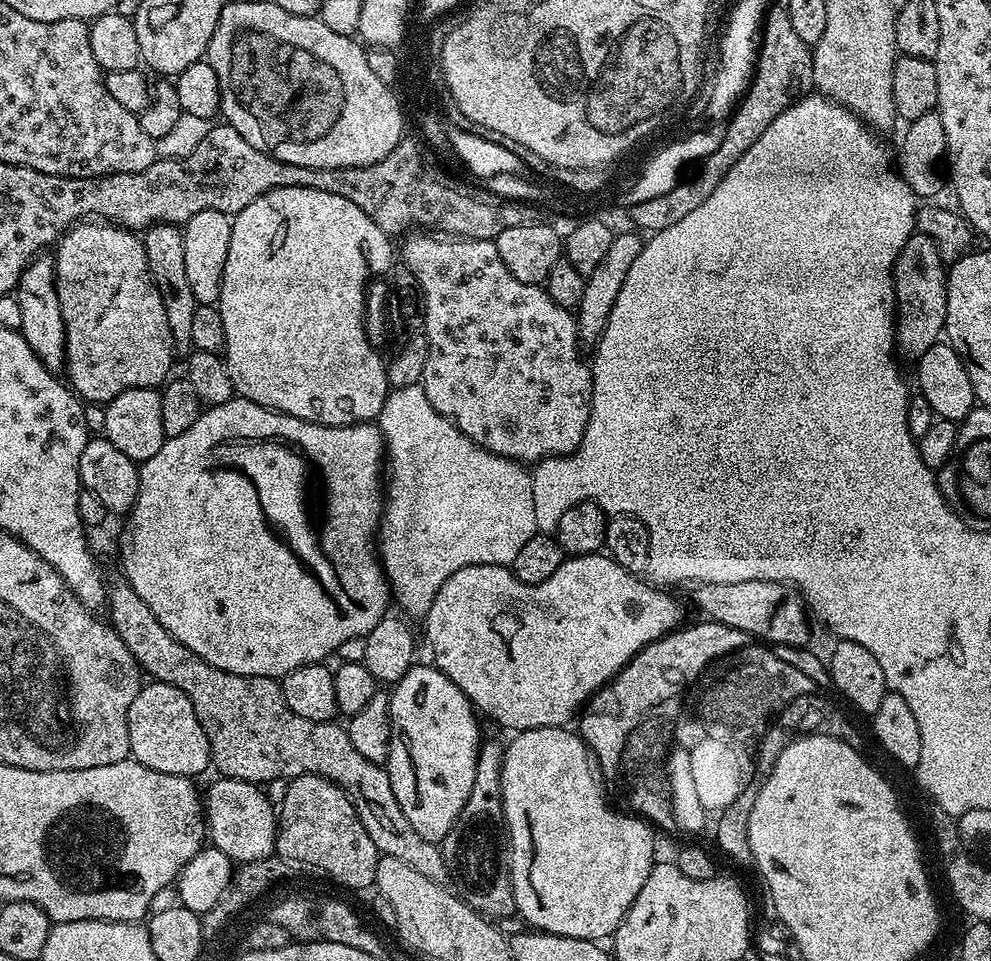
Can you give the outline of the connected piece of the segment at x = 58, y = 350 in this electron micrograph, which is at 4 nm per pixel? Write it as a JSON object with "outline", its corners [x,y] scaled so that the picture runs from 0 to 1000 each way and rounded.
{"outline":[[[41,264],[24,278],[14,307],[18,319],[22,323],[22,339],[18,342],[19,345],[26,352],[30,364],[38,368],[38,373],[49,386],[60,388],[66,382],[69,369],[67,368],[67,339],[63,335],[63,318],[59,316],[57,281],[51,265]]]}

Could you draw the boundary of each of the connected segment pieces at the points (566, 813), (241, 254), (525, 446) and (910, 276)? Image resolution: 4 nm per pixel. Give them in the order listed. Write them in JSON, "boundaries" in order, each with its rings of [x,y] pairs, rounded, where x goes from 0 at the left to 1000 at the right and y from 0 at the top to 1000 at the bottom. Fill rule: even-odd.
{"boundaries":[[[[569,755],[563,758],[540,758],[539,760],[531,760],[530,762],[522,762],[516,767],[518,769],[517,771],[512,771],[509,780],[509,792],[507,793],[507,805],[505,806],[505,813],[507,814],[509,861],[513,864],[513,880],[515,883],[515,898],[517,900],[517,925],[519,926],[519,939],[521,940],[521,947],[524,956],[528,958],[530,963],[536,964],[538,967],[547,970],[557,970],[560,974],[574,974],[575,976],[583,976],[584,978],[600,978],[602,980],[605,980],[608,979],[608,974],[617,975],[619,971],[621,971],[623,964],[628,959],[628,955],[636,947],[636,943],[640,939],[640,934],[644,934],[644,926],[648,926],[648,922],[652,918],[652,914],[654,913],[654,911],[656,909],[656,905],[658,904],[660,898],[660,892],[658,892],[658,890],[660,890],[662,887],[662,878],[660,875],[658,875],[659,863],[655,861],[655,858],[651,856],[649,852],[643,851],[638,847],[629,849],[628,846],[621,845],[621,843],[618,842],[612,834],[609,834],[610,825],[607,823],[606,813],[603,811],[602,804],[599,802],[599,795],[595,790],[595,779],[593,775],[585,769],[584,765],[582,765],[580,761],[572,762],[573,760],[574,759]]],[[[277,196],[237,222],[220,317],[228,343],[224,369],[237,411],[325,443],[378,438],[394,405],[388,376],[383,376],[384,367],[371,352],[367,299],[374,287],[382,288],[396,278],[396,254],[353,206],[329,202],[329,198]]],[[[440,243],[420,245],[424,246],[413,245],[407,251],[409,254],[406,274],[416,282],[418,289],[422,289],[422,298],[428,303],[426,349],[432,354],[432,367],[426,403],[430,414],[434,414],[434,422],[438,422],[438,427],[445,429],[451,437],[457,437],[462,447],[466,447],[466,452],[470,452],[470,456],[474,456],[482,464],[530,485],[540,484],[550,475],[573,475],[581,469],[581,465],[585,463],[591,452],[591,439],[595,435],[597,384],[592,374],[585,375],[587,355],[585,345],[581,342],[580,328],[574,322],[563,318],[563,314],[555,310],[552,299],[523,293],[523,289],[519,289],[519,285],[511,281],[511,273],[507,273],[507,264],[503,264],[501,259],[501,251],[445,248]]],[[[921,241],[902,273],[900,288],[904,307],[904,366],[923,377],[950,353],[955,335],[957,285],[947,256],[934,243]]]]}

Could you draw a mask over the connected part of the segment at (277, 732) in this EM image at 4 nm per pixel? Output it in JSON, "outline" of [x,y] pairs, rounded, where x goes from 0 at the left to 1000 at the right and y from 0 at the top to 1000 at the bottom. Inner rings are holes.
{"outline":[[[122,610],[108,617],[107,620],[107,637],[110,637],[111,648],[117,655],[119,664],[123,664],[123,668],[127,668],[127,676],[131,676],[131,681],[135,681],[138,691],[146,700],[149,699],[154,709],[162,712],[171,712],[180,718],[184,718],[184,722],[188,722],[188,726],[192,726],[192,730],[196,735],[196,743],[200,743],[200,751],[204,751],[204,760],[208,760],[208,768],[212,776],[212,785],[214,786],[213,798],[219,799],[223,809],[231,807],[237,812],[247,812],[253,816],[261,816],[268,818],[273,812],[296,812],[298,807],[324,807],[330,812],[335,812],[340,816],[349,827],[355,829],[355,837],[359,841],[359,848],[362,849],[365,860],[369,860],[369,864],[373,868],[373,876],[377,876],[380,888],[383,891],[393,891],[394,893],[402,893],[405,897],[410,897],[410,901],[422,905],[422,909],[427,909],[429,914],[434,914],[434,918],[442,918],[446,921],[453,919],[454,913],[450,905],[450,897],[448,896],[448,888],[437,875],[426,872],[426,868],[422,868],[422,864],[418,864],[418,860],[414,860],[414,855],[410,855],[410,847],[406,847],[406,839],[402,839],[402,830],[398,830],[398,818],[394,818],[394,810],[392,809],[391,798],[373,793],[373,789],[365,789],[365,785],[361,785],[361,780],[357,780],[356,773],[351,767],[350,757],[344,755],[342,752],[332,751],[313,751],[309,747],[305,747],[301,743],[297,743],[293,739],[293,735],[289,735],[289,726],[283,717],[283,708],[272,703],[241,703],[240,701],[232,701],[228,697],[220,697],[216,693],[212,693],[200,681],[196,681],[196,676],[192,676],[188,672],[184,672],[174,663],[172,656],[168,656],[168,651],[163,651],[163,647],[159,647],[159,643],[155,643],[155,635],[151,635],[151,631],[147,631],[147,626],[143,626],[143,622],[139,622],[139,618],[135,618],[135,614],[128,610]]]}

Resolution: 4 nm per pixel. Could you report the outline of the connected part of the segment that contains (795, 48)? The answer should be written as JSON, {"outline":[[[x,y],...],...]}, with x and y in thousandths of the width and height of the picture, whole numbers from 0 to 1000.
{"outline":[[[780,3],[771,17],[770,32],[767,34],[767,53],[763,65],[763,73],[759,79],[755,96],[746,107],[746,112],[734,126],[732,143],[726,149],[725,156],[710,164],[708,170],[701,176],[702,183],[687,186],[678,198],[667,202],[664,206],[653,207],[638,216],[633,217],[632,225],[635,225],[641,236],[647,242],[657,243],[672,239],[680,235],[687,227],[692,227],[699,219],[704,219],[716,202],[720,202],[720,194],[729,189],[731,182],[765,148],[769,135],[785,123],[799,107],[812,95],[811,86],[814,88],[819,82],[819,50],[809,40],[805,40],[801,27],[797,24],[794,3]]]}

